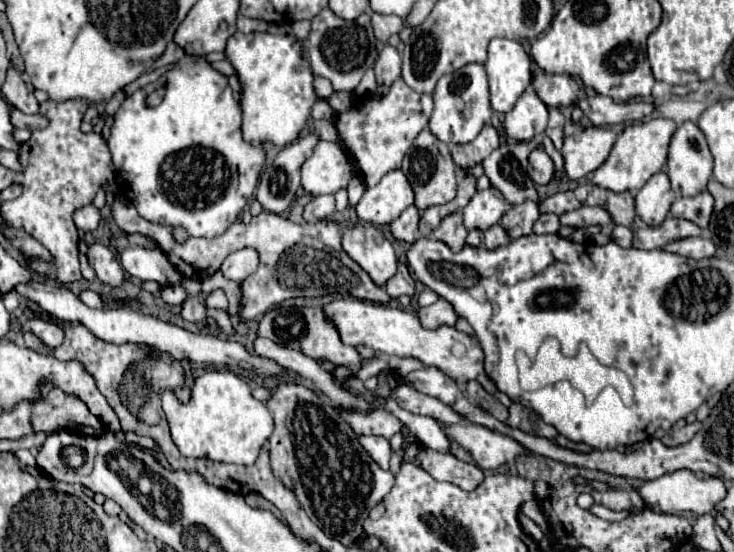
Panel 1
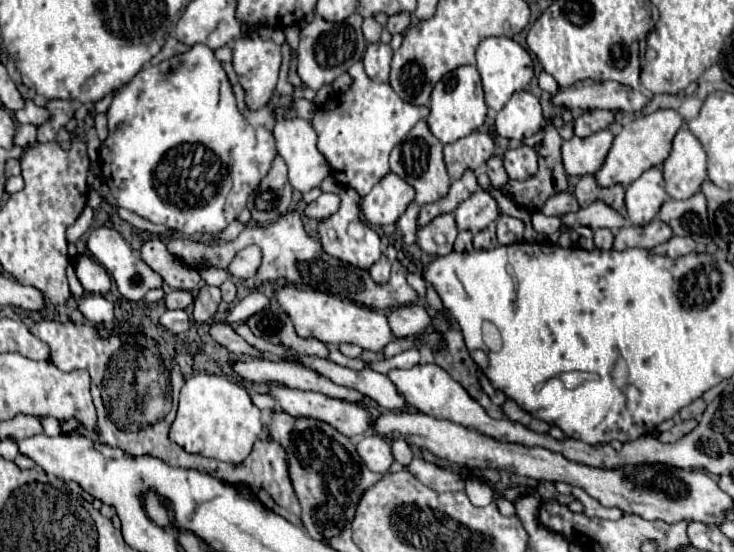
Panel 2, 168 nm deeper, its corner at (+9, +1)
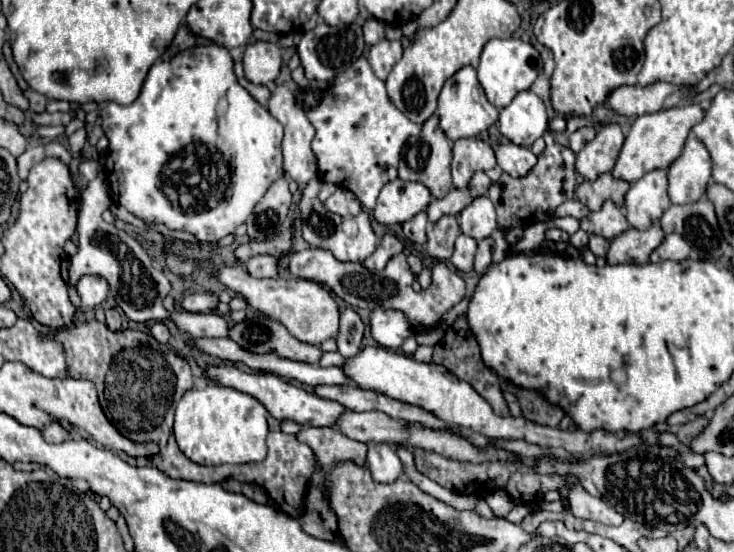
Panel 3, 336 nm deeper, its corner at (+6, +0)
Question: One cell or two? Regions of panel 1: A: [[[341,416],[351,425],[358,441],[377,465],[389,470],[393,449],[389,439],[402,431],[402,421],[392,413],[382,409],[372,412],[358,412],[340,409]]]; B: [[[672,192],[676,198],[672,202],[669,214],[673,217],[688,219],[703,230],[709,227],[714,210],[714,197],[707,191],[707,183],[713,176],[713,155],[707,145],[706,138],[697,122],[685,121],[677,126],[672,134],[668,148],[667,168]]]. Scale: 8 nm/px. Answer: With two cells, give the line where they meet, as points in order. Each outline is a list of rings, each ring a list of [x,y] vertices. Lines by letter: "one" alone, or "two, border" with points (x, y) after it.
A: two, border (358, 436), (362, 434), (376, 434), (388, 440)
B: two, border (706, 190), (702, 190), (693, 196), (679, 195), (676, 197)

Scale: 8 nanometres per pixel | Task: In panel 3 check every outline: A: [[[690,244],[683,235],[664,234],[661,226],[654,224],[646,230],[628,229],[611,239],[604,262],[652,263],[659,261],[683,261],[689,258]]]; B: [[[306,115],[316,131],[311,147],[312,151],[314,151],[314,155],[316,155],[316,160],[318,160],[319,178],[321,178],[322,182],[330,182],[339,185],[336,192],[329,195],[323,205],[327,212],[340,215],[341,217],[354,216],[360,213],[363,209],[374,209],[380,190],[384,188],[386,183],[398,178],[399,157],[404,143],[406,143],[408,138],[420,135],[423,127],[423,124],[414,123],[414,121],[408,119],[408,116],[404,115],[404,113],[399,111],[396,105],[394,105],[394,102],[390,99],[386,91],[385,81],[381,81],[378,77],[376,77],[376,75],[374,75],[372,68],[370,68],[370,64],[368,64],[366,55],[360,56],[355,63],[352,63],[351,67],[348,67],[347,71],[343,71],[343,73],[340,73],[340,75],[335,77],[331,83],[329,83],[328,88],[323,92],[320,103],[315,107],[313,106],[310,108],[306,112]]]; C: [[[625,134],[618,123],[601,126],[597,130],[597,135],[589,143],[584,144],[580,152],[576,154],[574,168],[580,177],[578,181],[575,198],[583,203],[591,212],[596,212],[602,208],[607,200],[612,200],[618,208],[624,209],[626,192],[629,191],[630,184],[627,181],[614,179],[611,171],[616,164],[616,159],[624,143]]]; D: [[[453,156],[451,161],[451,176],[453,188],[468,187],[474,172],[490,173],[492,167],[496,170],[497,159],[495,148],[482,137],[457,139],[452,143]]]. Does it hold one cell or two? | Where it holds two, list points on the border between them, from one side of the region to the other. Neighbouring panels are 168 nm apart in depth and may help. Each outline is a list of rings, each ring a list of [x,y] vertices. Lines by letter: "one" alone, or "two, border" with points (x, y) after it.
A: two, border (665, 234), (660, 244), (649, 255), (649, 259)
B: two, border (339, 186), (347, 188), (363, 208)
C: two, border (610, 173), (604, 172), (596, 178), (582, 180)
D: one

